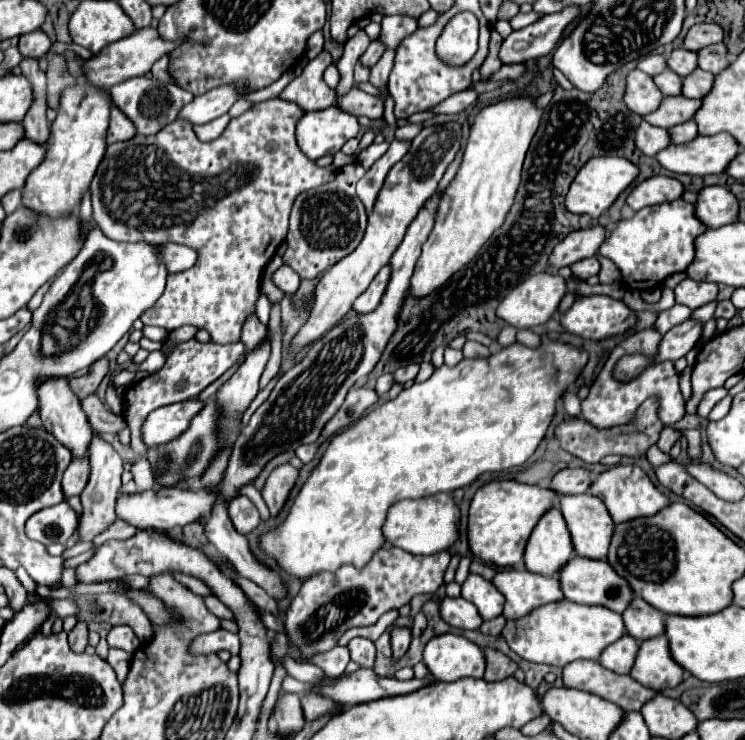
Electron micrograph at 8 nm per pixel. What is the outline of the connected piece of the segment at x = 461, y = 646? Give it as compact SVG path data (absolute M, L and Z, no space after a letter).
M438 635L424 649L424 663L438 681L458 681L464 677L484 677L484 651L460 635Z

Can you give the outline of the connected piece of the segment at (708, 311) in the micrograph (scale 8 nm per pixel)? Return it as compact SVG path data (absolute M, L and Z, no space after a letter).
M710 301L710 305L702 305L700 309L696 309L696 311L692 311L692 319L696 319L696 321L710 321L712 319L712 313L714 313L714 309L716 309L716 305L718 305L718 301Z

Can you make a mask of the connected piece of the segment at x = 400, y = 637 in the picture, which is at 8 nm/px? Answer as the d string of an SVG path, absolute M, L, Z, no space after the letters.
M396 629L392 633L392 655L394 659L398 661L406 651L408 651L408 645L410 645L410 629Z

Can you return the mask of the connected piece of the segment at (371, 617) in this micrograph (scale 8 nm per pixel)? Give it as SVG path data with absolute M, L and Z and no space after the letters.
M380 547L364 569L342 565L336 573L316 573L316 577L308 577L300 593L290 603L284 621L288 639L290 643L298 645L306 657L328 651L336 647L344 631L374 625L380 615L388 613L390 609L400 609L402 605L410 603L414 595L434 593L444 583L448 563L448 551L422 557L406 553L398 547Z

